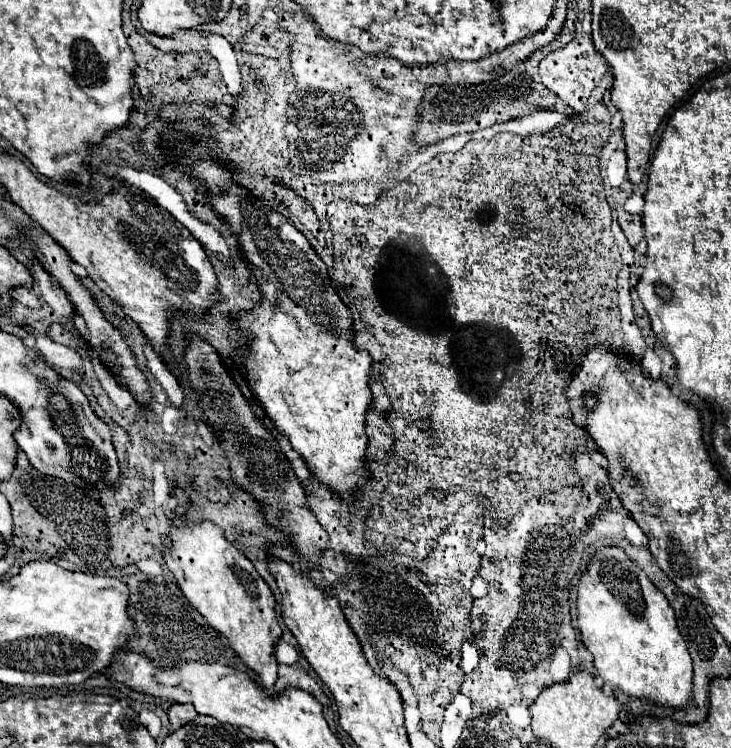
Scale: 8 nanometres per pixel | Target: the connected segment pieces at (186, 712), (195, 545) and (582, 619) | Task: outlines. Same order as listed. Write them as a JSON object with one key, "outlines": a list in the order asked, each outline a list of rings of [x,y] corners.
{"outlines":[[[[172,704],[168,708],[168,720],[170,720],[170,724],[172,724],[174,730],[180,728],[180,726],[184,726],[186,722],[194,720],[196,716],[198,716],[198,712],[190,704]]],[[[210,520],[194,522],[186,528],[172,528],[168,538],[172,540],[172,550],[164,554],[164,560],[188,602],[214,630],[228,638],[240,660],[258,674],[262,686],[272,690],[278,680],[274,646],[282,630],[276,620],[276,602],[268,584],[256,572],[254,564],[224,538],[222,528]]],[[[602,548],[592,558],[588,572],[578,584],[578,626],[582,642],[594,658],[594,666],[604,684],[622,690],[632,698],[646,698],[668,710],[688,710],[694,704],[692,696],[692,658],[686,642],[676,626],[676,616],[666,596],[646,578],[620,548]]]]}

